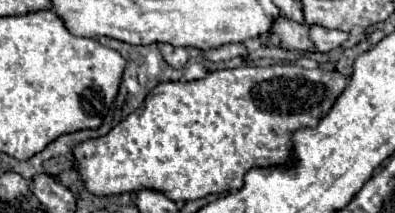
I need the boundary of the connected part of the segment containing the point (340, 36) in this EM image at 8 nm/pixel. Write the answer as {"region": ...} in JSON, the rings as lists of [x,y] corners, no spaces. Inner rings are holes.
{"region":[[[310,26],[310,40],[316,46],[318,52],[330,52],[342,46],[342,42],[348,38],[346,32],[342,30],[330,30],[324,26]]]}

